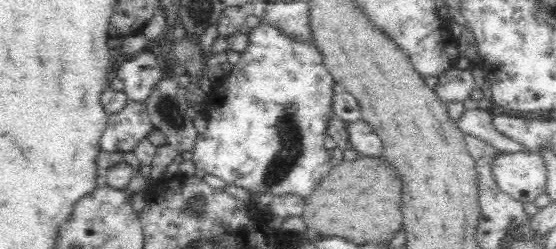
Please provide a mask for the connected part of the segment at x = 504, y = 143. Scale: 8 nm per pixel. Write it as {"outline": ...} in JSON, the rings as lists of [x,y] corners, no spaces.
{"outline":[[[465,109],[455,123],[465,134],[483,139],[495,148],[502,149],[503,153],[524,150],[519,143],[496,130],[493,125],[493,117],[494,115],[490,115],[488,111],[483,111],[483,109]]]}

